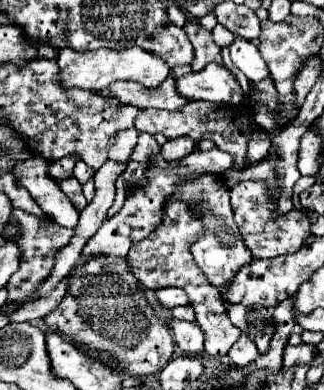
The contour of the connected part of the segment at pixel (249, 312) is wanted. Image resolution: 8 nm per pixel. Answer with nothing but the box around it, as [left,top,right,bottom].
[227,303,275,353]

